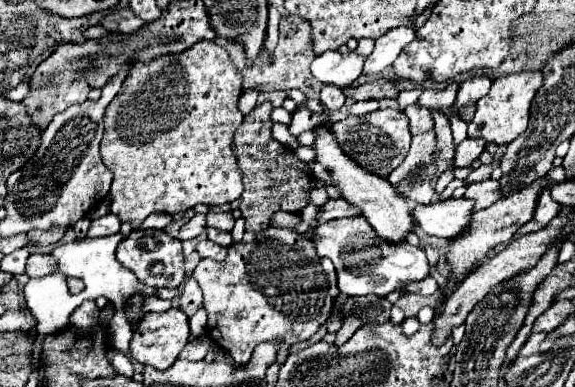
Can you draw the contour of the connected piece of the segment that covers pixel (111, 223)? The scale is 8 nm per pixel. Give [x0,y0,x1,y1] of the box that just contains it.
[87,213,121,239]

